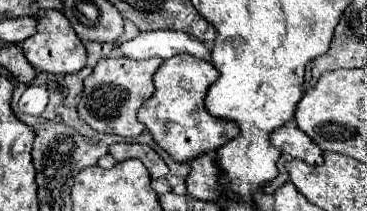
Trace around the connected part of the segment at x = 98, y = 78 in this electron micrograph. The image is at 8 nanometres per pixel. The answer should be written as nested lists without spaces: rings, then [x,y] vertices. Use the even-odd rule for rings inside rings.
[[[113,54],[101,58],[93,70],[93,74],[85,80],[83,100],[79,102],[79,118],[87,122],[93,130],[119,134],[119,136],[139,136],[147,128],[137,120],[137,110],[145,104],[145,100],[155,92],[153,74],[163,64],[159,58],[151,60],[131,60],[121,54]]]

